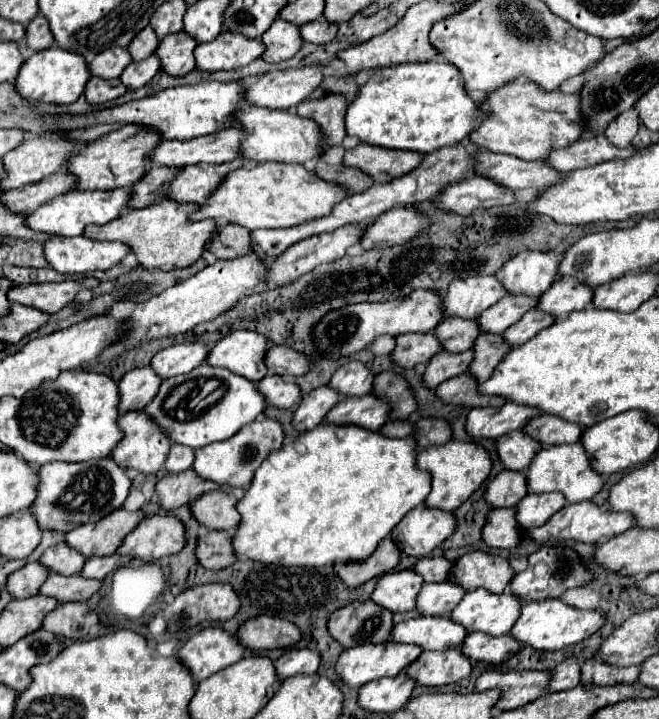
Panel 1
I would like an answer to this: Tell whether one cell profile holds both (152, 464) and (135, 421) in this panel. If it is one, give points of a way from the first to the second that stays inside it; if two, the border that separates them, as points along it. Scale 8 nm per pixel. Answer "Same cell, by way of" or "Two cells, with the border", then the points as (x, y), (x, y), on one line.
Same cell, by way of (147, 466), (142, 447)

